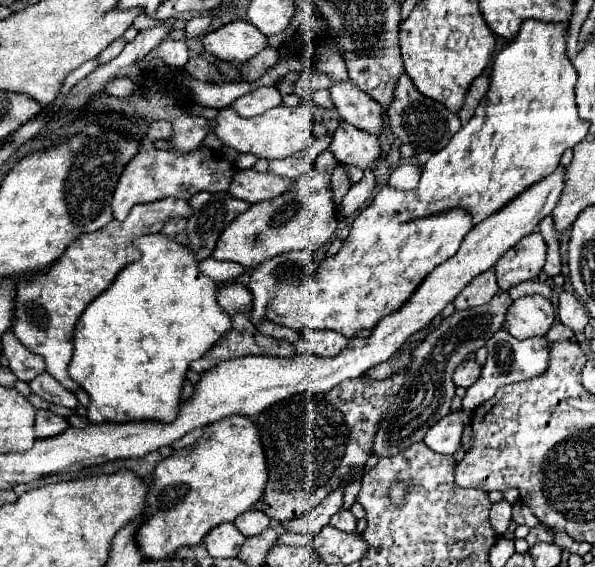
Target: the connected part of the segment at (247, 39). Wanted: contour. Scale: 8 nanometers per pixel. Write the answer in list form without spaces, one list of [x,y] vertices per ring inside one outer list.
[[[232,21],[212,33],[206,33],[202,37],[202,45],[220,61],[244,63],[258,55],[268,45],[268,41],[266,35],[262,35],[252,23]]]

